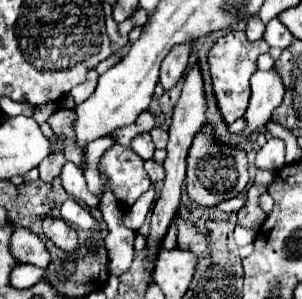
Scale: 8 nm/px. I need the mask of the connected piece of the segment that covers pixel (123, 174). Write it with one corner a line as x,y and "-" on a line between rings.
115,145
109,151
105,151
105,155
99,161
99,169
109,177
113,193
115,193
115,197
117,197
117,201
123,209
129,209
151,185
145,169
143,169
143,159
137,157
133,153
133,149
127,149
127,147
121,147
121,145

